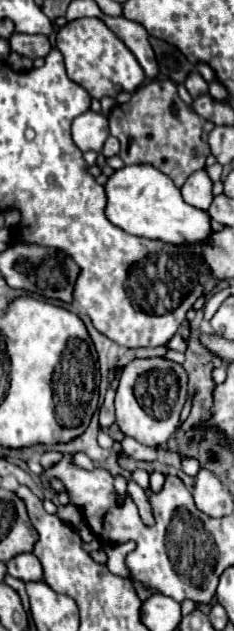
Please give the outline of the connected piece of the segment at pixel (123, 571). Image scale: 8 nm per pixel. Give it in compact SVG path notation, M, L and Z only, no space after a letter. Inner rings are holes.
M113 545L113 551L109 551L109 561L107 561L107 567L113 575L119 575L119 577L125 577L125 579L131 579L129 577L129 567L125 565L125 557L127 553L131 553L135 549L135 545Z

